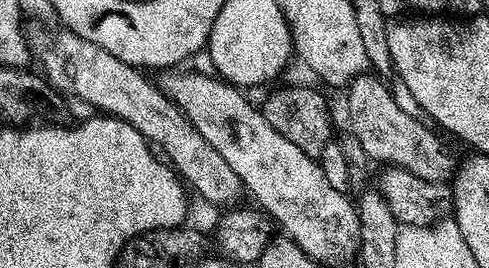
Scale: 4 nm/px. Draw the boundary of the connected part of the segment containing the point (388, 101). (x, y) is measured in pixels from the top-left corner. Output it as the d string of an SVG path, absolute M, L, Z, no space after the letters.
M375 74L356 76L347 85L346 92L347 127L354 138L362 142L362 150L366 150L369 161L385 160L385 165L405 168L410 170L410 174L418 174L418 178L426 178L430 182L451 181L458 167L457 157L452 157L451 150L435 136L437 133L423 119L411 117L397 105L391 87L381 77Z

